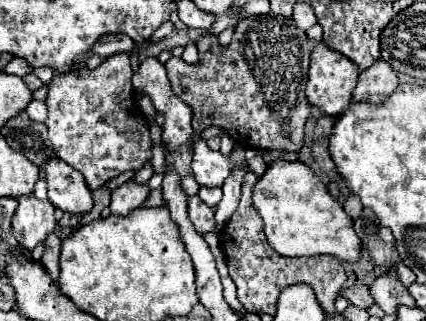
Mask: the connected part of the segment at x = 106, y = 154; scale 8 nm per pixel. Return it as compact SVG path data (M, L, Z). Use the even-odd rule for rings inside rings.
M128 54L104 58L94 70L78 68L56 74L48 84L46 106L46 128L56 156L82 172L90 190L100 188L106 180L124 172L138 172L152 158L154 142L150 138L148 120L134 98ZM68 150L78 152L70 154Z

